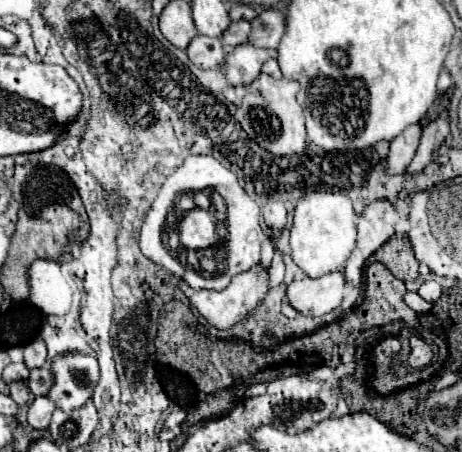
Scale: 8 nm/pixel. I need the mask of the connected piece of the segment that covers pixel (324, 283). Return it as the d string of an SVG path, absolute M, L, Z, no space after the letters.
M344 272L326 274L320 278L300 278L288 284L286 298L292 308L304 316L322 316L340 306L346 290Z

